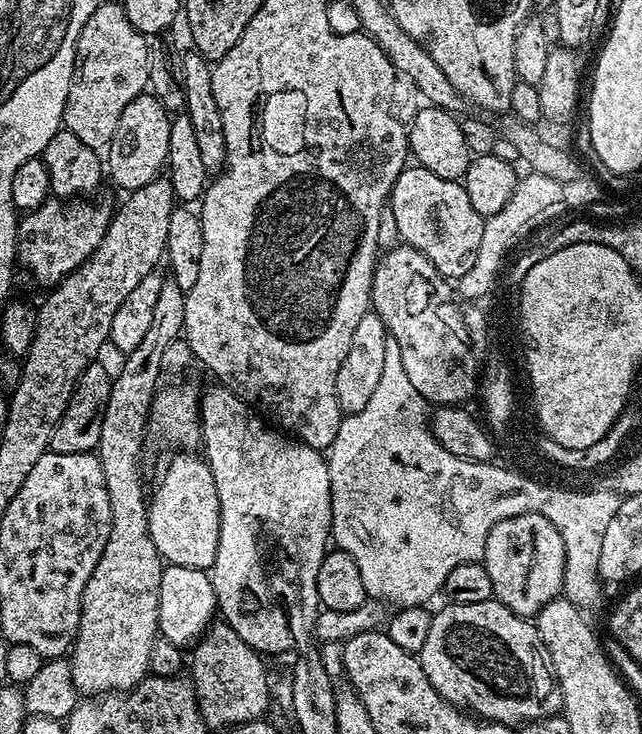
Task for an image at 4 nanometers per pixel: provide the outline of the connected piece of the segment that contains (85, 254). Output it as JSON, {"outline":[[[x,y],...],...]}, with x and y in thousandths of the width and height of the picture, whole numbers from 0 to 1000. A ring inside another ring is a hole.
{"outline":[[[76,270],[65,281],[50,289],[39,289],[30,296],[25,308],[25,351],[30,364],[39,365],[62,387],[86,390],[101,381],[111,371],[118,371],[153,341],[165,319],[168,305],[174,301],[176,279],[142,278],[137,270],[112,270],[101,275],[93,270]]]}

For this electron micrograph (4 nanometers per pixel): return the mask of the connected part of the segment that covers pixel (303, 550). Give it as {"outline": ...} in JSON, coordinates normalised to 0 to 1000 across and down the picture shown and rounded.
{"outline":[[[354,526],[335,527],[316,530],[312,541],[312,598],[315,612],[318,610],[315,621],[326,640],[330,642],[333,662],[340,662],[340,684],[343,685],[343,737],[336,751],[336,763],[327,775],[336,811],[336,827],[347,849],[358,851],[371,864],[371,869],[377,869],[377,875],[389,879],[397,888],[416,891],[416,888],[449,888],[453,883],[467,886],[480,877],[477,876],[480,871],[483,873],[488,871],[492,839],[502,832],[492,789],[495,787],[495,771],[502,771],[505,753],[514,747],[517,722],[517,669],[514,668],[511,628],[500,612],[484,610],[481,605],[472,605],[469,599],[460,598],[428,582],[416,583],[410,578],[413,574],[382,546],[375,545],[363,530]]]}

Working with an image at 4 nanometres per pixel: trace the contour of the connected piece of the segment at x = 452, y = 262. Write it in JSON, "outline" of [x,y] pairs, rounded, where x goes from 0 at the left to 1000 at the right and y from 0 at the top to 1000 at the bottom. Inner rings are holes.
{"outline":[[[653,226],[631,228],[611,255],[607,282],[621,326],[645,341],[660,343],[693,379],[720,376],[737,362],[749,334],[755,296],[732,281],[718,247],[682,243],[682,237]]]}

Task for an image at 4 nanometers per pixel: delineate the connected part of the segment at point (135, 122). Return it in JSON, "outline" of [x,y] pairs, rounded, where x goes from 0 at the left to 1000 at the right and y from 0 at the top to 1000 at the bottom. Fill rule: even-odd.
{"outline":[[[220,128],[202,139],[202,144],[196,144],[196,150],[190,150],[190,161],[184,161],[184,177],[165,207],[165,234],[174,238],[184,255],[193,256],[195,263],[227,253],[257,233],[266,170],[265,154],[235,128]]]}

